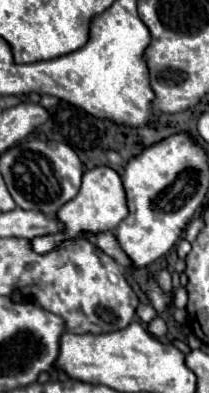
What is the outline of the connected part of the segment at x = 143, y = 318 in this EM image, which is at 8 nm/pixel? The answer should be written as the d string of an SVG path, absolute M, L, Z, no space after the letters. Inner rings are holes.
M143 304L137 307L136 317L144 324L148 324L157 316L155 309L150 304Z

